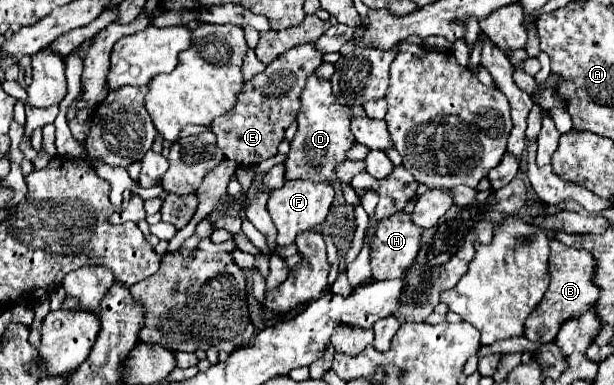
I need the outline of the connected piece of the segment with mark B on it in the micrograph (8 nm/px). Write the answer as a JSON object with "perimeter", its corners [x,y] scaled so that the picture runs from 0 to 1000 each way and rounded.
{"perimeter":[[[909,623],[896,629],[896,748],[889,753],[889,779],[870,800],[866,821],[857,826],[857,878],[863,888],[899,888],[909,868],[909,852],[928,831],[948,821],[954,800],[967,795],[974,779],[974,748],[964,738],[971,681],[961,655],[938,649],[932,639],[922,639]]]}

